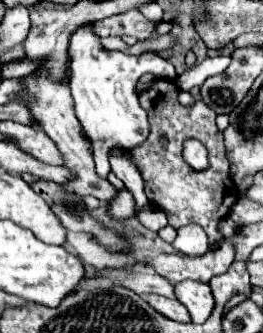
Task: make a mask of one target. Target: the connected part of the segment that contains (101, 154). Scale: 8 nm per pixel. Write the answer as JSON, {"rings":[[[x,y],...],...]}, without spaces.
{"rings":[[[92,26],[78,28],[70,38],[70,90],[76,102],[78,120],[84,126],[88,140],[92,142],[96,172],[106,178],[108,174],[108,152],[113,149],[131,150],[142,144],[150,134],[146,110],[142,110],[136,94],[136,82],[142,74],[170,74],[176,76],[172,62],[148,52],[142,56],[128,56],[124,52],[102,50],[98,36],[90,30]]]}

